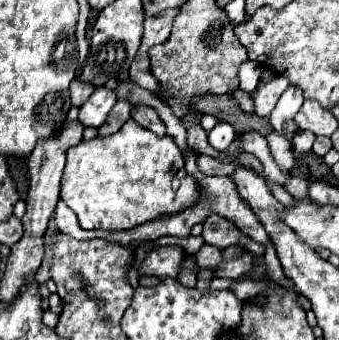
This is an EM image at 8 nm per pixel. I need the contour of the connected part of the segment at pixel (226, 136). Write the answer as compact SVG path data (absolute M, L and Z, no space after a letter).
M219 122L211 132L209 132L209 144L215 150L225 150L231 142L235 140L235 130L227 122Z

